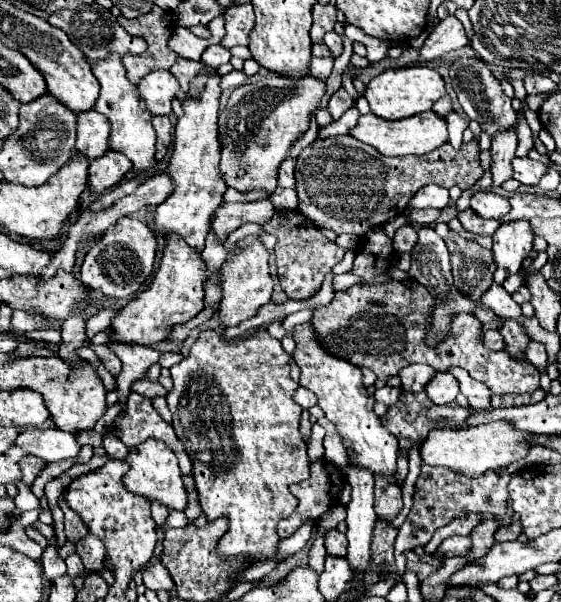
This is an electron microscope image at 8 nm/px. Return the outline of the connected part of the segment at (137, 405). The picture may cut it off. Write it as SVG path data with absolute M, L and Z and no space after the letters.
M131 393L129 401L127 401L127 413L125 413L125 417L117 417L117 423L119 423L119 439L127 447L139 445L149 437L161 439L175 451L175 455L179 459L181 473L183 475L193 473L193 465L191 465L189 455L185 453L173 427L169 423L165 423L161 419L161 415L153 409L151 399L137 395L137 393Z

